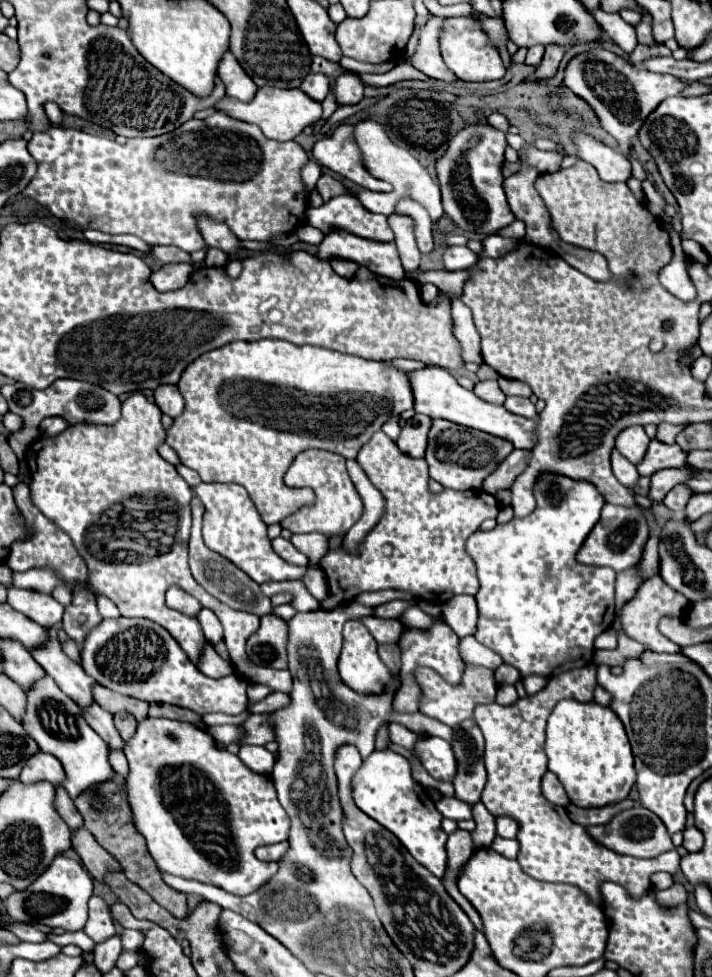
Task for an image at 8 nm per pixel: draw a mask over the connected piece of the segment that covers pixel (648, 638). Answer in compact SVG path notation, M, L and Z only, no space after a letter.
M656 575L656 577L646 579L646 581L638 587L636 595L634 595L630 601L624 603L624 607L620 609L620 621L622 621L622 627L624 627L626 635L632 637L634 641L646 645L650 651L678 653L680 647L678 647L676 643L672 643L668 637L664 637L664 635L660 633L658 623L660 623L662 617L672 617L675 615L681 617L684 613L684 609L686 609L686 603L690 603L690 601L688 601L684 595L680 595L680 593L672 591L670 587L666 587L666 583L662 583L660 575Z

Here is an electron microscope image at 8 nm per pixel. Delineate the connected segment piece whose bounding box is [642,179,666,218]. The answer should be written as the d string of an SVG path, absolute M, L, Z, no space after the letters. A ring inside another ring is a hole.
M646 179L646 181L642 183L642 189L645 191L645 197L647 200L646 207L656 218L661 218L661 214L665 210L666 202L656 191L655 186L650 183L650 179Z

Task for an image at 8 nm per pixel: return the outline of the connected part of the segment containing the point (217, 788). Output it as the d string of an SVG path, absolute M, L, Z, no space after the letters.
M148 717L142 723L138 723L138 731L126 743L124 753L126 753L128 765L130 765L130 773L128 773L126 785L128 785L130 807L132 807L132 813L134 813L134 823L136 823L136 829L144 835L146 843L148 843L148 851L150 851L150 855L156 861L160 871L172 873L176 877L184 877L184 879L192 879L192 881L200 881L200 883L206 883L206 885L220 887L220 889L224 889L224 891L228 891L232 895L238 895L238 897L244 897L244 895L250 895L250 893L258 891L262 885L266 885L276 875L278 863L260 863L254 857L254 849L256 847L286 841L288 835L290 835L290 817L288 817L288 813L284 811L284 807L276 799L276 789L274 789L274 783L272 783L270 775L260 775L260 773L248 769L240 761L238 755L232 755L232 753L228 753L224 749L218 749L216 741L214 741L214 737L210 733L206 733L202 729L196 729L192 723L182 723L182 721L172 721L172 719L152 719L152 717Z

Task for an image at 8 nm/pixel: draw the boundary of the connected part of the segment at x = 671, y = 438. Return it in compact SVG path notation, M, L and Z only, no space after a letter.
M660 423L658 425L658 435L656 439L664 441L664 443L674 443L676 441L676 435L684 429L686 425L672 425L672 423Z

